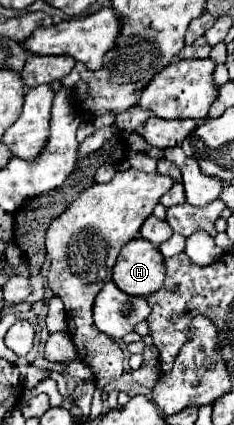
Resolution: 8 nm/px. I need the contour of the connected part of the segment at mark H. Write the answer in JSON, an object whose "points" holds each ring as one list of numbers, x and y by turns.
{"points":[[142,237,128,241,116,261,114,283,128,295,150,295,164,283,164,257]]}

